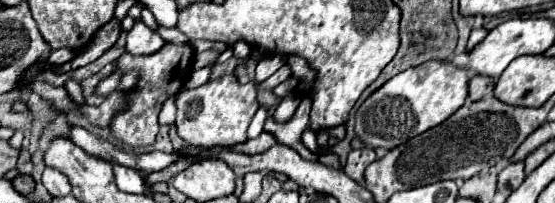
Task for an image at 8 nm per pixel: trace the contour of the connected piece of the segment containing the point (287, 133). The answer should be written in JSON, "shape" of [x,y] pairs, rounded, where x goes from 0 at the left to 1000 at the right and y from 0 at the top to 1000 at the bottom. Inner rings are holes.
{"shape":[[[544,478],[544,488],[541,488],[541,517],[533,527],[533,557],[530,557],[519,596],[501,606],[501,596],[486,567],[486,576],[479,586],[479,606],[476,606],[476,645],[486,655],[486,665],[494,665],[494,685],[497,685],[501,704],[519,714],[519,724],[526,724],[530,744],[537,744],[544,783],[569,793],[573,764],[559,754],[559,744],[548,724],[548,704],[544,704],[544,655],[548,655],[548,635],[555,626],[555,576],[559,576],[559,498],[555,498],[555,478]]]}

